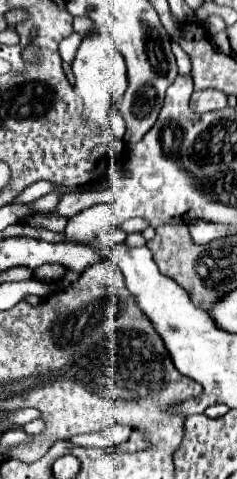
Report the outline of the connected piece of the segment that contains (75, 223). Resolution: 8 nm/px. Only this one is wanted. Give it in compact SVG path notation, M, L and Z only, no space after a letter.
M101 203L69 217L65 237L67 237L67 243L89 245L93 237L105 233L115 225L117 225L117 217L113 215L111 207L107 203Z

